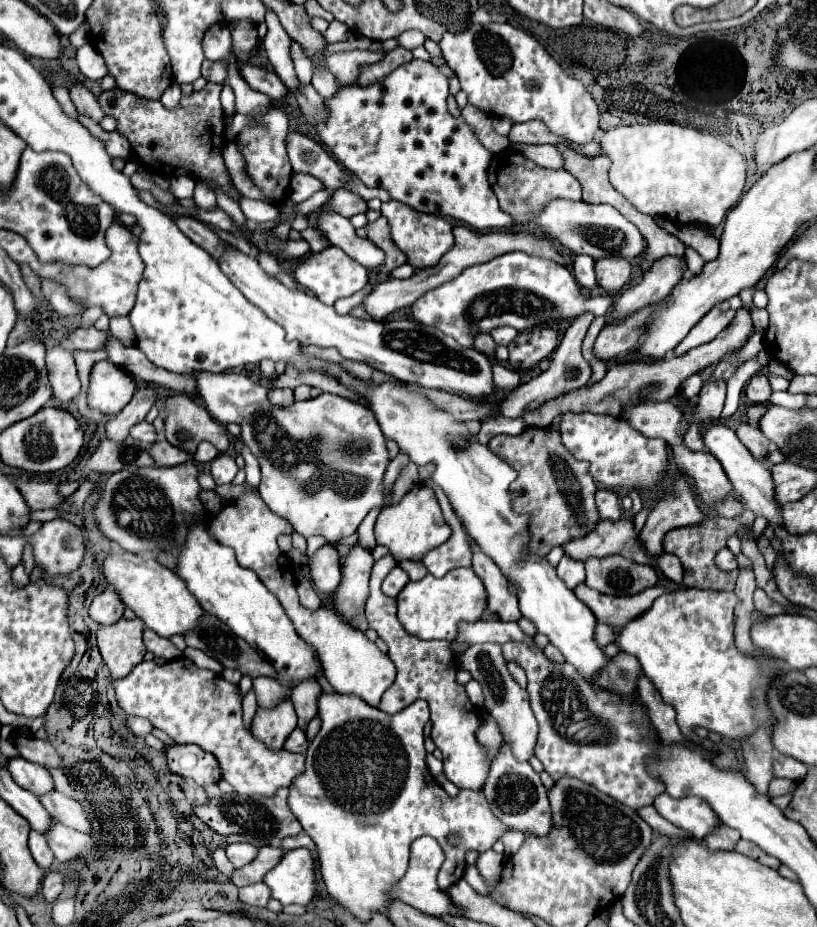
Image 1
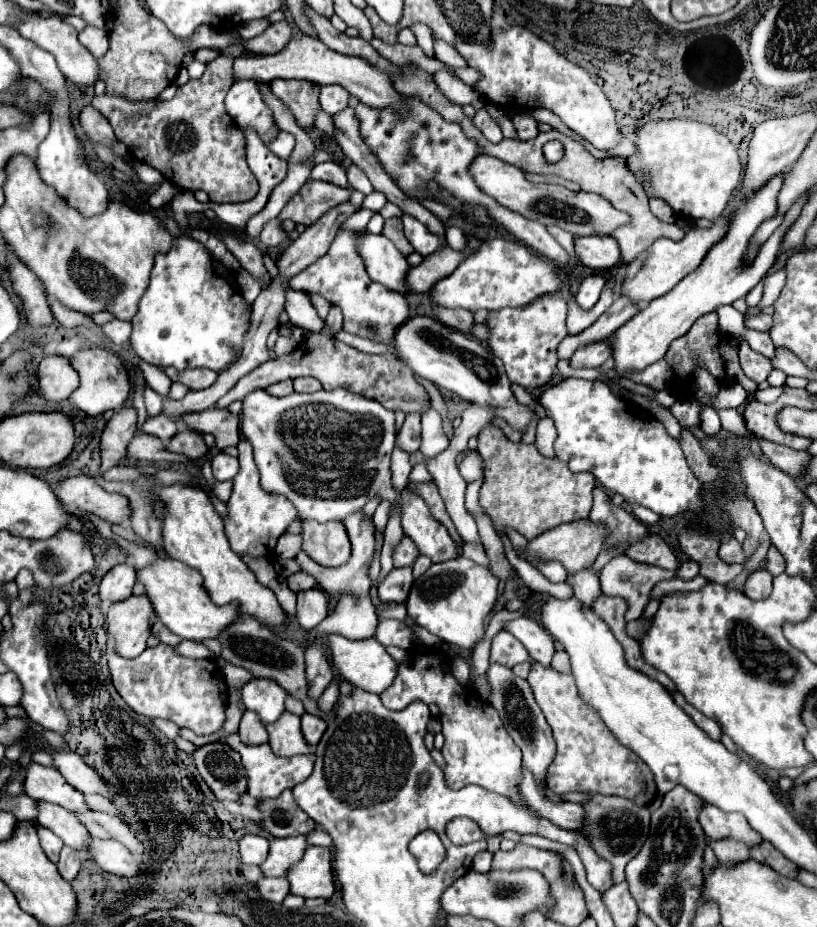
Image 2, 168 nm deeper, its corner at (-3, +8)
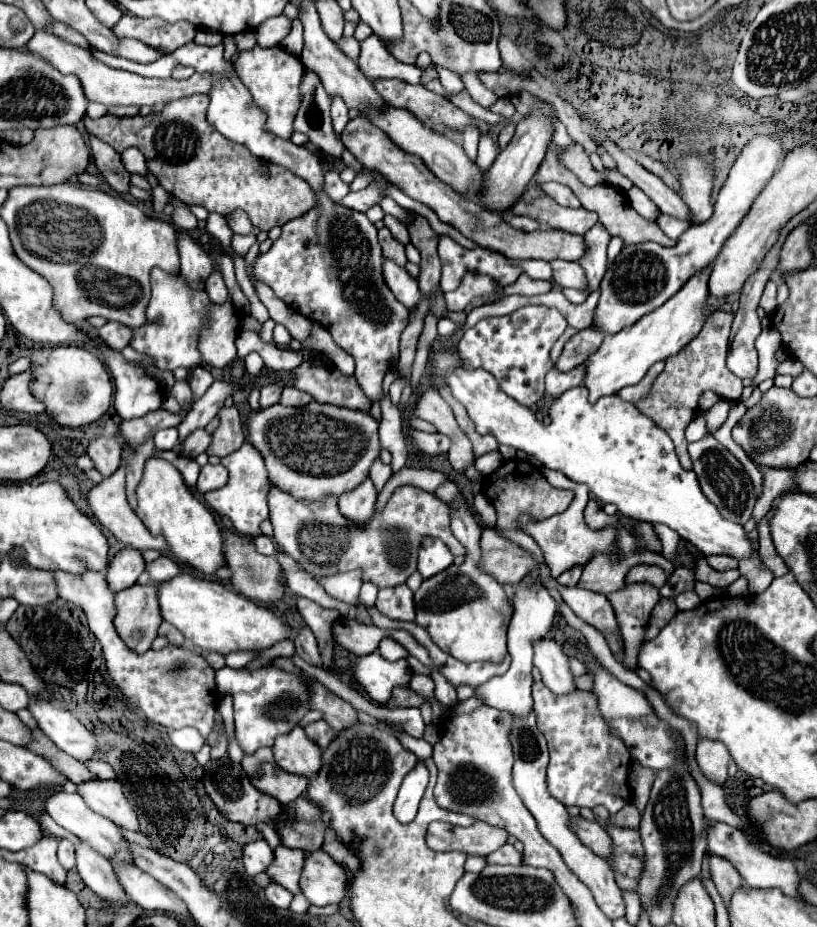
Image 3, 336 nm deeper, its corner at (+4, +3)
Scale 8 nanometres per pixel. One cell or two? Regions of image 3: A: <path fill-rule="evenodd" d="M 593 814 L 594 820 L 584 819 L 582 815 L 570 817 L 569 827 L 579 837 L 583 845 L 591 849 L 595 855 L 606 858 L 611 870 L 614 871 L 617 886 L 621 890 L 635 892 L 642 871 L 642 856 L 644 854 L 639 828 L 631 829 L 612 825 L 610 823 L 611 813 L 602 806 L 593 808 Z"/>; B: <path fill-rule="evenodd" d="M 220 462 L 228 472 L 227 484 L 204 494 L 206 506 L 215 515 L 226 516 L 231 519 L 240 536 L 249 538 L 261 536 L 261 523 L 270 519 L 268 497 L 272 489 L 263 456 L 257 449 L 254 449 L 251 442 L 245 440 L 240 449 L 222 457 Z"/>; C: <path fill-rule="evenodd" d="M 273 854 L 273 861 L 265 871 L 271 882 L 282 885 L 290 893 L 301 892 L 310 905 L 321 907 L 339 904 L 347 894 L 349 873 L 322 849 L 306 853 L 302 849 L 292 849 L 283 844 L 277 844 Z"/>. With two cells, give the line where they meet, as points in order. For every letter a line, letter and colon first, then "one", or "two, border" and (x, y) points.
A: two, border (593, 820), (605, 831), (611, 842), (611, 854), (606, 858)
B: one
C: two, border (306, 853), (298, 882), (300, 891)

